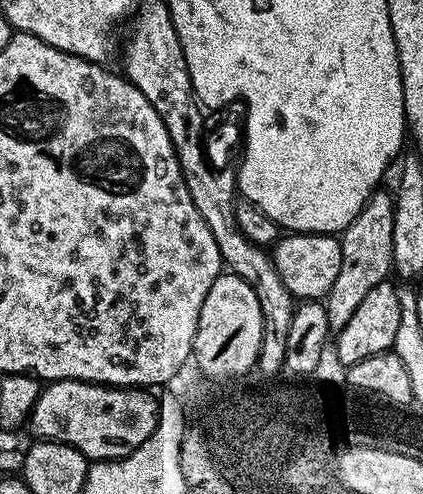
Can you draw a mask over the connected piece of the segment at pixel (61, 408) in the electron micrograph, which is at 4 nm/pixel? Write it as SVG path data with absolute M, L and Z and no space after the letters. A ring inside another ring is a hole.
M51 381L39 392L28 429L39 438L58 441L82 452L91 462L127 457L158 427L160 408L149 388L95 385L93 381Z

